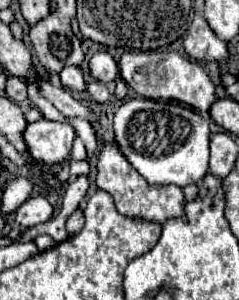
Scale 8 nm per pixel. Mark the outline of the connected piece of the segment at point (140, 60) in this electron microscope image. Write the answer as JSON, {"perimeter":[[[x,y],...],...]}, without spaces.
{"perimeter":[[[128,51],[118,61],[118,75],[124,79],[136,93],[146,99],[164,99],[164,101],[178,101],[190,105],[198,111],[208,111],[216,99],[214,83],[210,81],[208,73],[190,59],[182,57],[180,53],[164,53],[164,51]]]}

